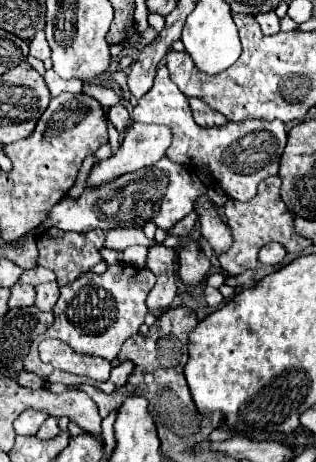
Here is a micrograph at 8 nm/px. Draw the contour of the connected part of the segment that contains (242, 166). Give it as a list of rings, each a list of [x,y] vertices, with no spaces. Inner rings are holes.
[[[165,64],[157,68],[153,88],[133,106],[131,118],[137,122],[165,124],[173,132],[171,148],[167,158],[179,162],[181,166],[191,166],[193,170],[209,170],[211,178],[221,186],[221,190],[239,202],[249,202],[261,180],[275,176],[279,172],[279,160],[287,142],[287,130],[283,122],[267,120],[247,120],[247,122],[229,122],[221,128],[203,128],[193,122],[191,108],[183,92],[171,82],[169,70]]]

